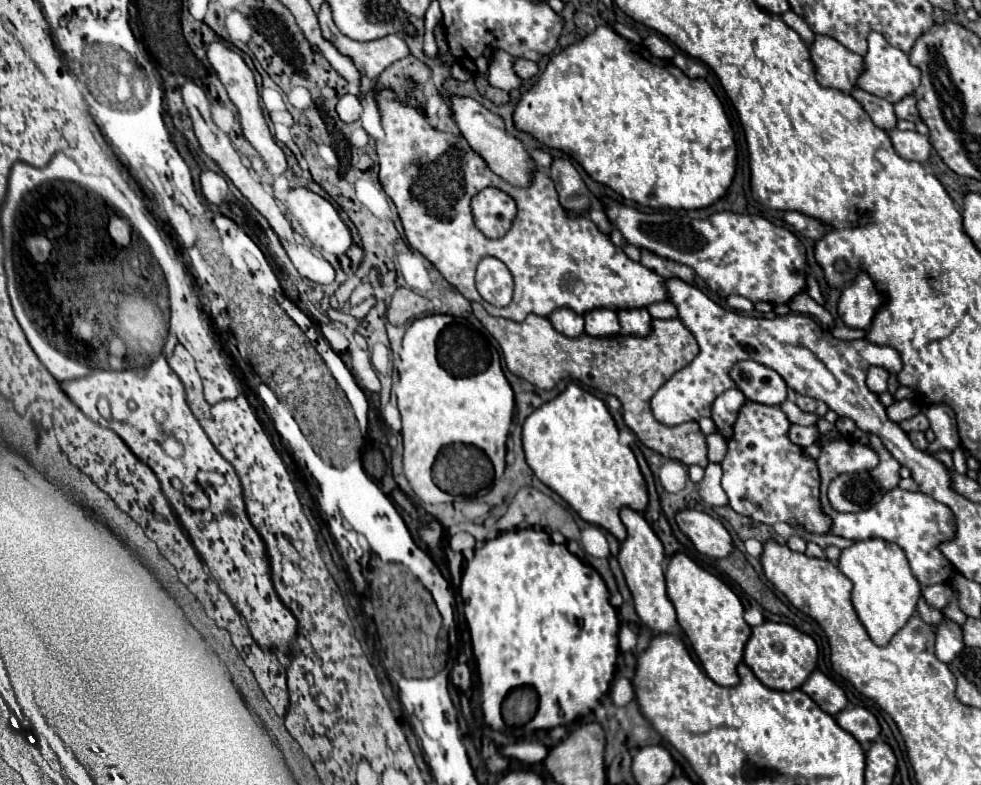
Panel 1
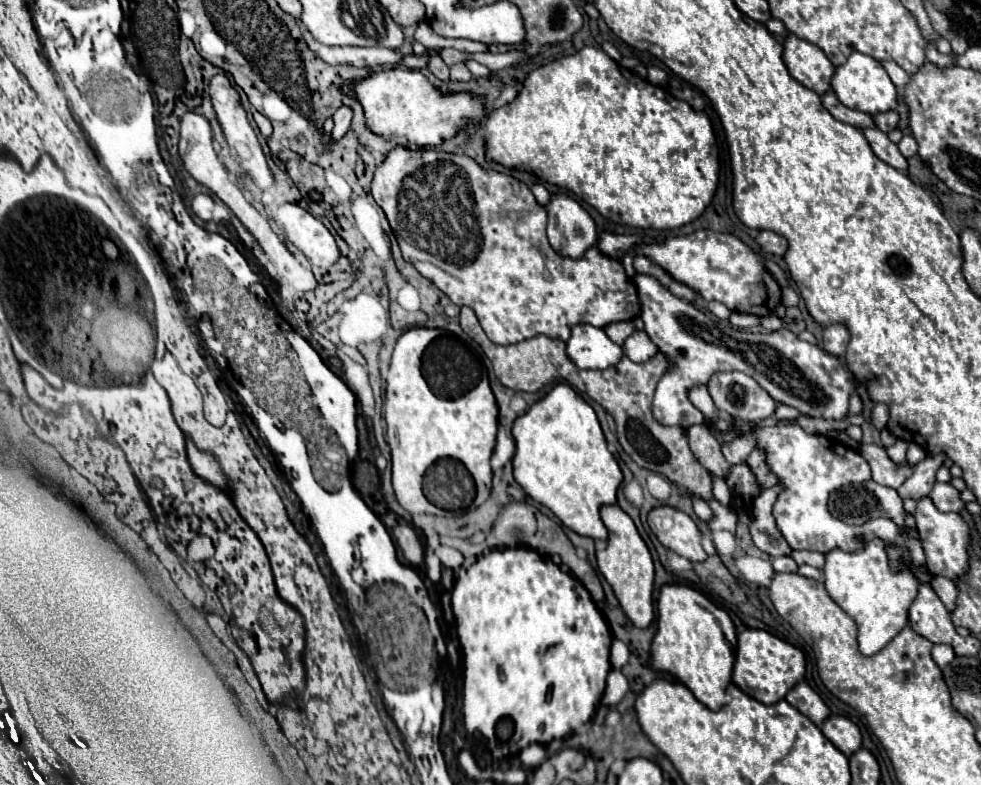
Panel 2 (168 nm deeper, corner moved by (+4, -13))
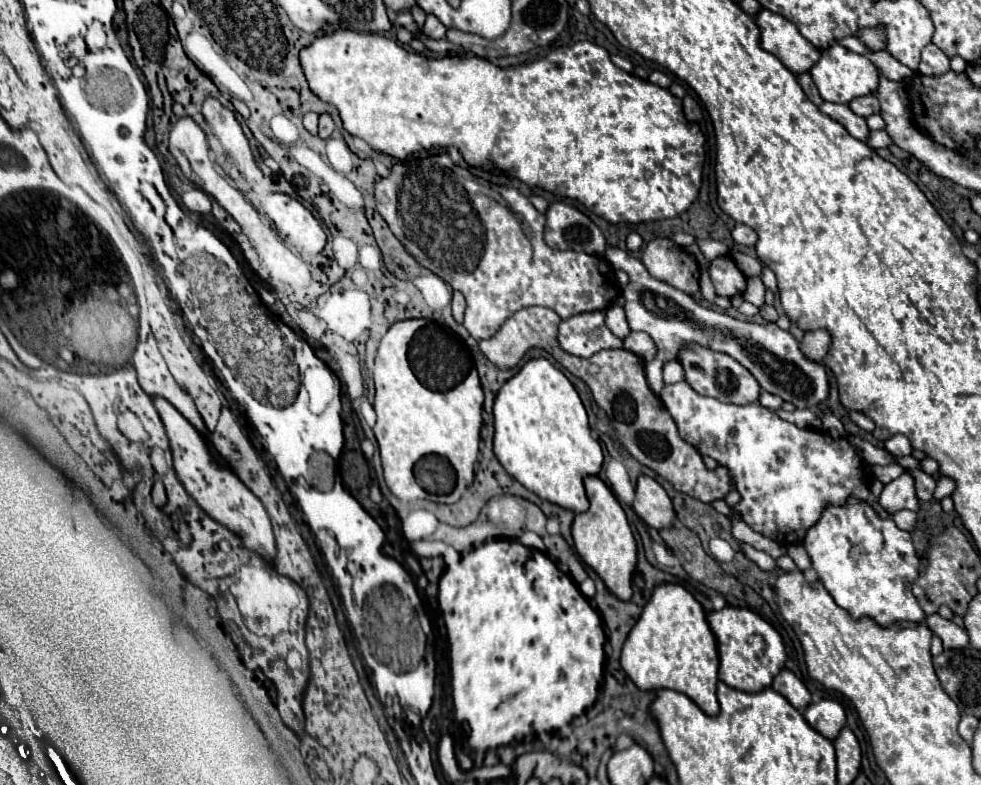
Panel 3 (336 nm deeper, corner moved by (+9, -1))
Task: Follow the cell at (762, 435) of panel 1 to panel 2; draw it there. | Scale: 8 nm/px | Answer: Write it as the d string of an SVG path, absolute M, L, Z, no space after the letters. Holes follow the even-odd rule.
M741 461L739 465L733 465L725 481L731 489L731 507L735 511L751 513L753 501L763 493L763 485L757 483L751 467L745 461Z

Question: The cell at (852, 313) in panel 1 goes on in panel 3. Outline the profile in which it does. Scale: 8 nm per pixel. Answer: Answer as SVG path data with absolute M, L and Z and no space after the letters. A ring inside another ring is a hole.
M824 329L806 333L804 339L800 341L800 349L810 361L822 361L822 357L830 349L830 335Z

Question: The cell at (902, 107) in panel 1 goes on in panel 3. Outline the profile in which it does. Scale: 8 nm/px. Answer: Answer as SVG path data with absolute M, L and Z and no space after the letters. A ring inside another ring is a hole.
M864 95L864 97L856 97L848 103L848 107L860 115L860 117L868 117L868 115L874 115L874 113L880 113L880 103L876 101L874 95Z

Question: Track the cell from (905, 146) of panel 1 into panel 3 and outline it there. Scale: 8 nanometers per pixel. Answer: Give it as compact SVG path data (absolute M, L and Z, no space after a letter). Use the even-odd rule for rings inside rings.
M822 103L818 107L824 115L828 115L830 119L838 121L842 127L846 127L846 131L860 139L860 141L866 141L868 137L868 125L864 121L864 117L852 113L852 109L848 109L848 105L838 105L838 103Z

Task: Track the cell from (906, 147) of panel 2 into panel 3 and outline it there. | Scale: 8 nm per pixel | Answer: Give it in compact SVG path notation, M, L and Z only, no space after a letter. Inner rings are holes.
M872 131L866 139L866 145L870 145L872 149L880 149L880 147L888 147L892 143L892 139L888 137L888 133L884 131Z

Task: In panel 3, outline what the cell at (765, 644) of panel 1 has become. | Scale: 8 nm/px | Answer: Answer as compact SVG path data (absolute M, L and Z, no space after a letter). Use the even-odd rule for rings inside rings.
M724 607L720 611L710 611L706 615L706 621L718 645L718 679L724 681L728 687L746 693L758 693L760 689L770 687L774 675L786 663L786 651L778 631L754 611L740 607Z

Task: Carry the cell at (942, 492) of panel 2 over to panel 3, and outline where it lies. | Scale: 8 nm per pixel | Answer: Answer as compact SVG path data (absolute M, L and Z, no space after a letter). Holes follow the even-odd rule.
M908 469L908 473L914 477L916 497L920 501L930 501L932 499L932 493L936 489L936 481L930 475L926 475L924 471L920 471L920 469Z

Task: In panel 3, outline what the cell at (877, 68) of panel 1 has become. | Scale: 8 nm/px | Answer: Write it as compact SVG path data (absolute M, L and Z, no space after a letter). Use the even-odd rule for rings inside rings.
M838 43L822 49L820 53L822 55L820 55L818 63L814 63L808 73L810 73L814 85L818 87L818 93L820 93L820 97L824 101L848 103L848 101L852 101L852 97L862 97L862 95L868 95L868 93L874 93L876 91L880 73L878 73L876 65L868 57L858 55L858 53L852 53L852 51L844 49Z

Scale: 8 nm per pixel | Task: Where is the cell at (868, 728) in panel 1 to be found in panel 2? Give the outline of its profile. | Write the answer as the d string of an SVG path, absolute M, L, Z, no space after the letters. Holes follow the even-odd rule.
M835 715L829 717L821 725L821 731L847 757L851 757L855 751L861 749L861 731L847 717L835 717Z

